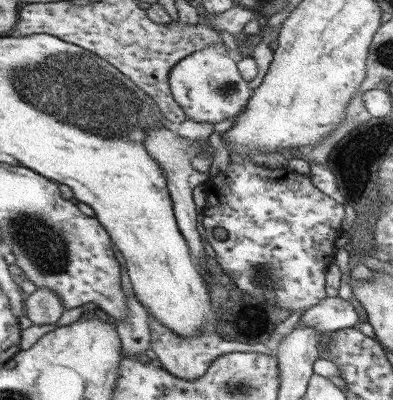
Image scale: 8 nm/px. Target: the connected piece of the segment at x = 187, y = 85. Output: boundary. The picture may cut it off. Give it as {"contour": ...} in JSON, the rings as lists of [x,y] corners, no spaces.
{"contour":[[[222,42],[200,50],[177,64],[171,75],[171,87],[176,100],[186,109],[190,119],[213,124],[240,116],[252,94],[248,81],[236,68],[236,62],[228,56],[228,49]]]}

